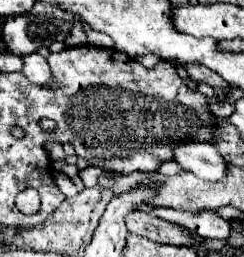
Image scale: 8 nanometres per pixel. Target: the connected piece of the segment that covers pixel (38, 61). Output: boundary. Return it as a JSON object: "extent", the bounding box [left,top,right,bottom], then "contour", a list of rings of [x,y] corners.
{"extent":[23,53,53,87],"contour":[[[31,53],[31,55],[23,57],[23,73],[31,83],[41,85],[41,87],[45,87],[49,81],[53,81],[51,67],[39,53]]]}

